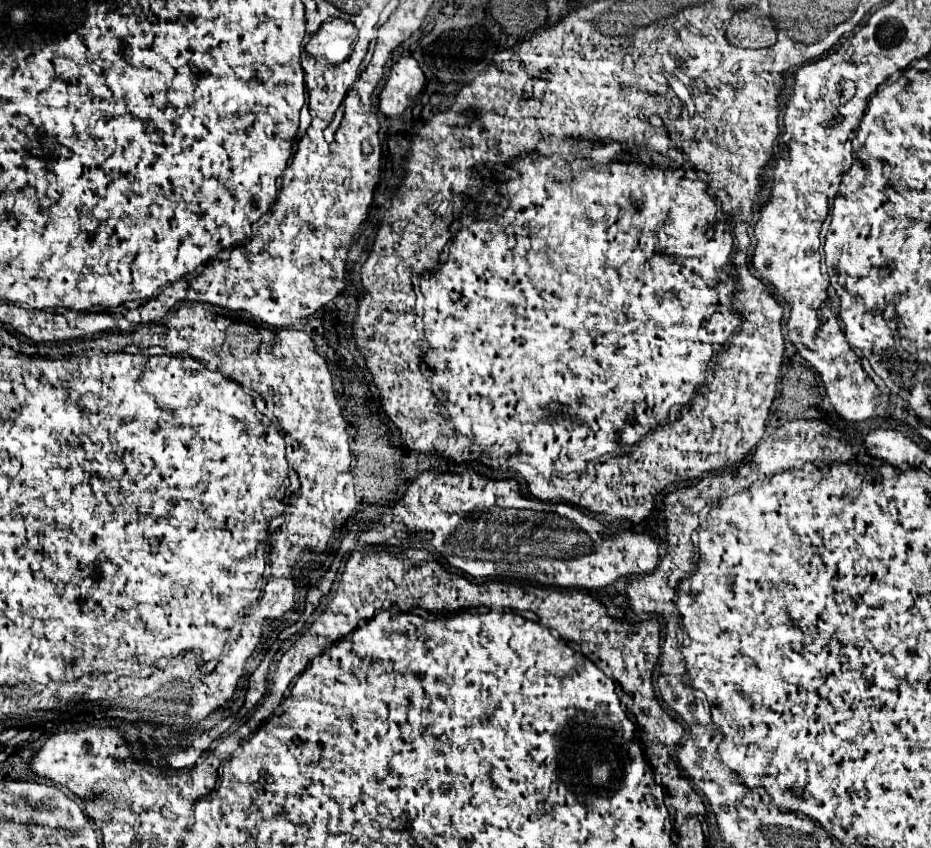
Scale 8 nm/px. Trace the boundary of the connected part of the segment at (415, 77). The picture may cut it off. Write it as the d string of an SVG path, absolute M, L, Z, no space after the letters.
M400 58L380 92L378 110L384 116L400 116L424 86L424 74L414 58Z

